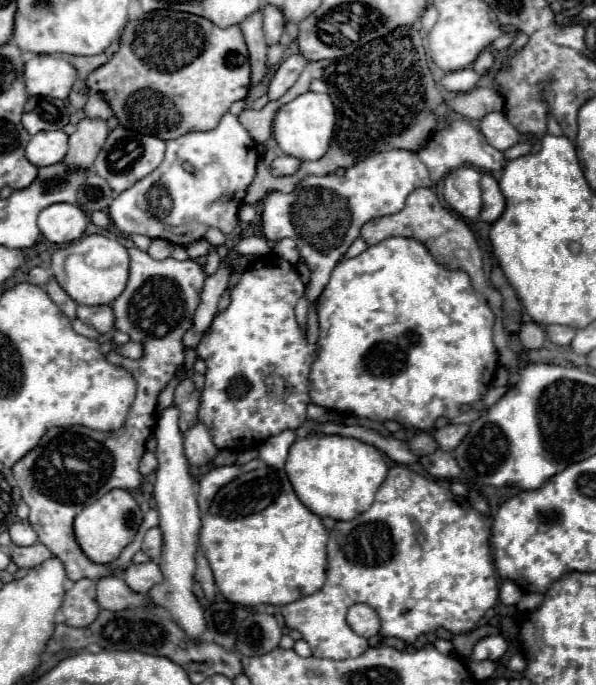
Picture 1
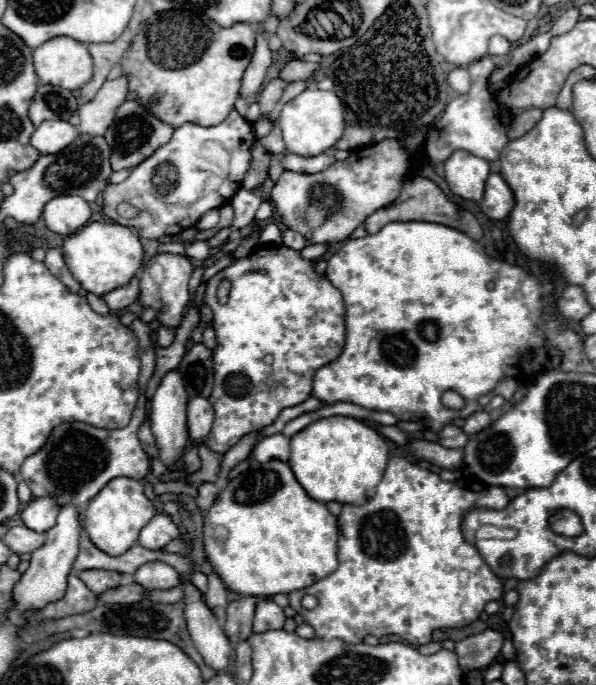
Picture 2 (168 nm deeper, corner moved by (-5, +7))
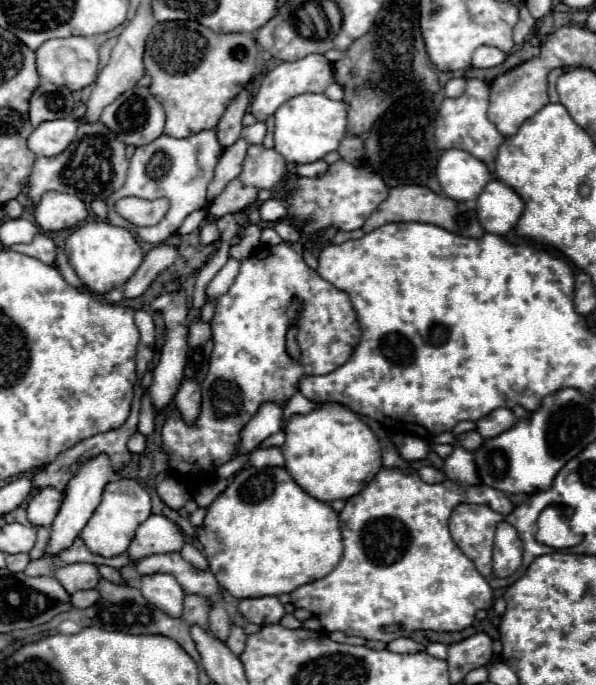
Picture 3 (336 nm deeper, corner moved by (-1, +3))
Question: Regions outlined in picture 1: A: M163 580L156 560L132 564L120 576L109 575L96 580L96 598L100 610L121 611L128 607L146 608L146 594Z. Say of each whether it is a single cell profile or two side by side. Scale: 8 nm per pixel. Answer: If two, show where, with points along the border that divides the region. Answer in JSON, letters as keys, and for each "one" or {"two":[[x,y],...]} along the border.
{"A":{"two":[[120,575],[131,588],[145,596]]}}

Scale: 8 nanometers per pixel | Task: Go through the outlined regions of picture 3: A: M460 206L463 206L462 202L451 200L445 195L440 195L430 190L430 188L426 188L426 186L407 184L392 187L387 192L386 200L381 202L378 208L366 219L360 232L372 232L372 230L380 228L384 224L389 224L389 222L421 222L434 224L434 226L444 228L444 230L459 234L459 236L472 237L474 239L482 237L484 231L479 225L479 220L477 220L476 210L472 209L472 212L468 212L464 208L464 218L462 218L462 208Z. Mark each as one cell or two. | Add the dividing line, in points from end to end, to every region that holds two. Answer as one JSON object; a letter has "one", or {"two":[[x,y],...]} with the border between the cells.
{"A":"one"}

